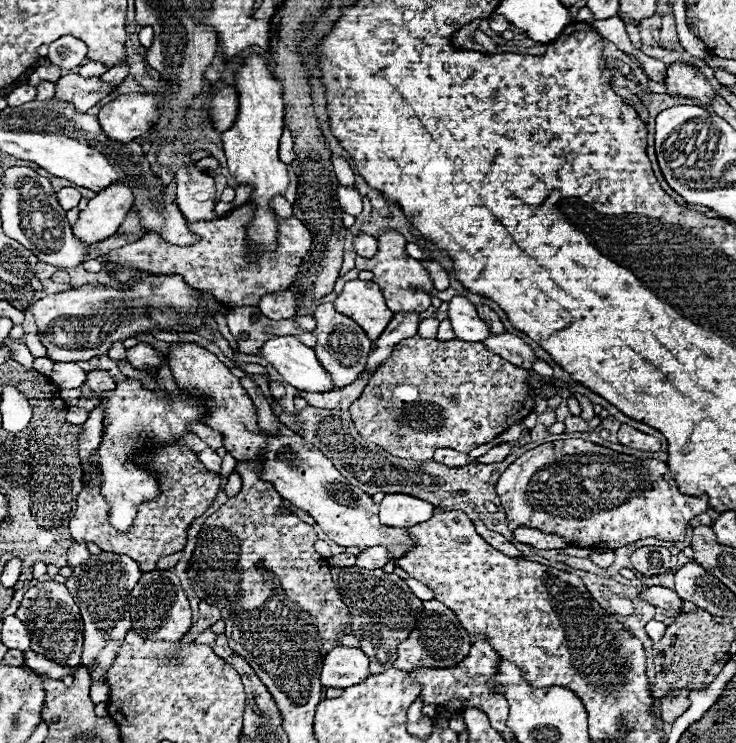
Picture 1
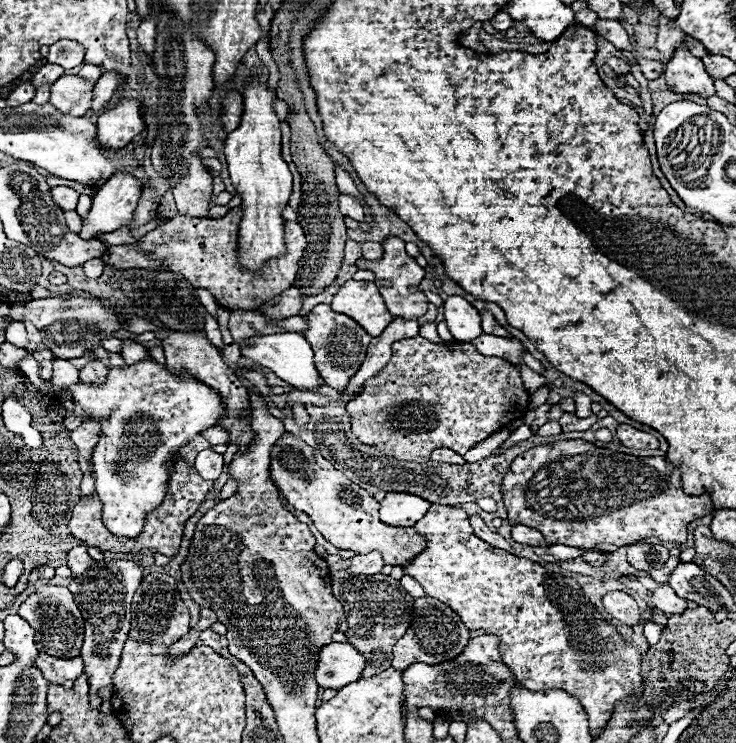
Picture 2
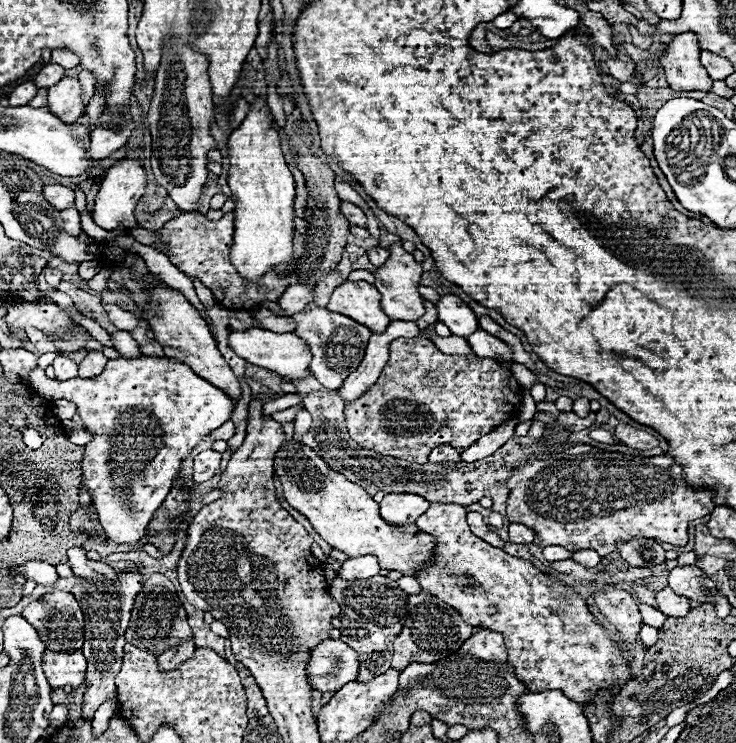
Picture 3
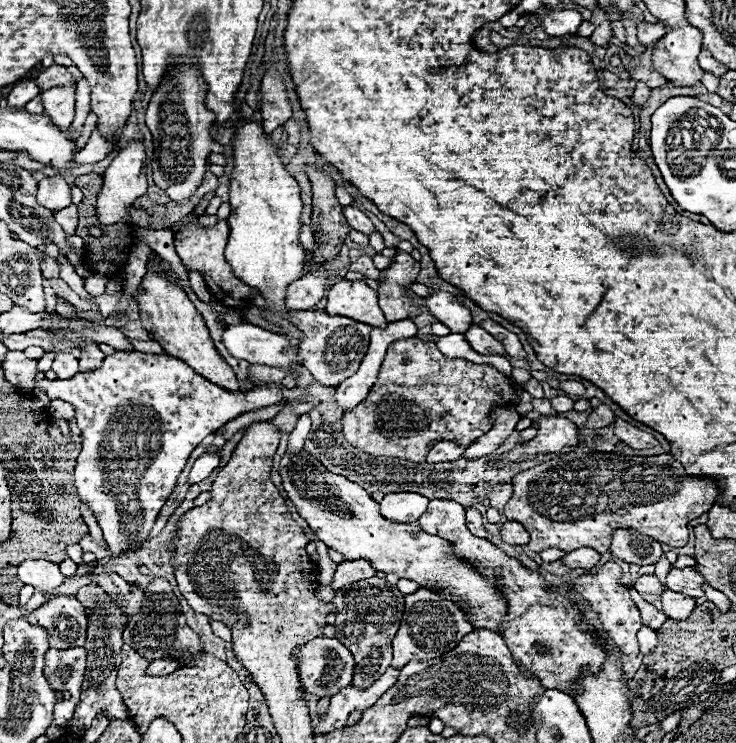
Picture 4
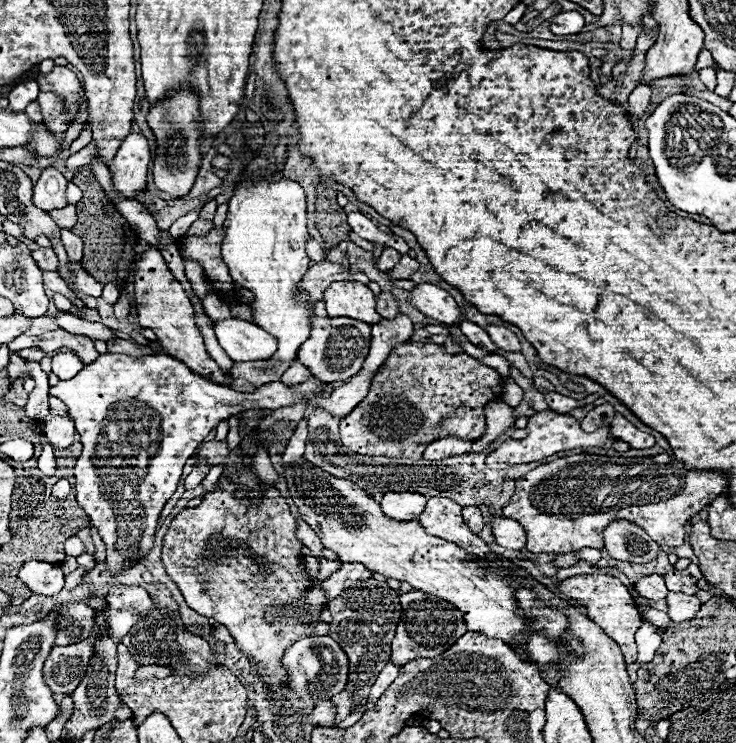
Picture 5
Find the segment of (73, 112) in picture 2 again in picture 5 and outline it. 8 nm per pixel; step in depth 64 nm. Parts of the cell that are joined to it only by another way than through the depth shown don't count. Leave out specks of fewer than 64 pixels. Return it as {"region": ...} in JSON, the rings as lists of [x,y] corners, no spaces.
{"region":[[[40,92],[36,98],[40,112],[42,112],[42,120],[46,124],[46,128],[50,132],[66,132],[68,128],[68,120],[64,116],[64,108],[62,108],[62,98],[52,94],[52,92]]]}

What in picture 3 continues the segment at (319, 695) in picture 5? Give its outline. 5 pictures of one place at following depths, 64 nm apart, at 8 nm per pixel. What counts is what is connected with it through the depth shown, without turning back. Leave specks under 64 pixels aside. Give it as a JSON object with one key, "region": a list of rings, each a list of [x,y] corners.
{"region":[[[322,640],[310,650],[308,672],[312,690],[336,692],[358,676],[358,656],[340,640]]]}

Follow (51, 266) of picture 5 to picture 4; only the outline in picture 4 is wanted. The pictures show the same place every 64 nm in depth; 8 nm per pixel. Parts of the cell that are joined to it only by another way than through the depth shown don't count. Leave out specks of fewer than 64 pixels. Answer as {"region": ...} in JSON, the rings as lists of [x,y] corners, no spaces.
{"region":[[[45,256],[40,261],[40,270],[44,274],[44,278],[58,278],[58,264],[56,264],[56,258],[50,258]]]}

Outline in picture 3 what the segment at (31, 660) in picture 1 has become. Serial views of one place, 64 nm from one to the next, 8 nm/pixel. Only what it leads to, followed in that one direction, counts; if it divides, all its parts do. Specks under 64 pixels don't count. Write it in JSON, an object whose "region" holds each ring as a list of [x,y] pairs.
{"region":[[[80,650],[76,652],[46,652],[42,656],[44,674],[52,688],[72,686],[76,690],[84,682],[86,658]]]}

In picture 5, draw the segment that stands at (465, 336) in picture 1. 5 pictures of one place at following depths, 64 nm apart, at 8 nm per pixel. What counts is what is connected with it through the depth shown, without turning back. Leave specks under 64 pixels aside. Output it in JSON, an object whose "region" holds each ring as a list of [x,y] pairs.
{"region":[[[416,284],[414,290],[408,292],[408,302],[422,312],[428,318],[434,318],[442,324],[460,324],[462,322],[462,312],[458,308],[458,304],[454,302],[454,298],[434,286],[434,284]]]}

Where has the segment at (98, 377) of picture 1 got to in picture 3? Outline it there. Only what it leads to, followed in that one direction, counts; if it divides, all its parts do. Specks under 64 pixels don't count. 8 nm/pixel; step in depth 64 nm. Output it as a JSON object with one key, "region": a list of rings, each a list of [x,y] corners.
{"region":[[[90,350],[78,367],[78,376],[80,378],[94,378],[94,376],[98,376],[98,372],[104,370],[104,366],[106,366],[106,356],[102,352]]]}

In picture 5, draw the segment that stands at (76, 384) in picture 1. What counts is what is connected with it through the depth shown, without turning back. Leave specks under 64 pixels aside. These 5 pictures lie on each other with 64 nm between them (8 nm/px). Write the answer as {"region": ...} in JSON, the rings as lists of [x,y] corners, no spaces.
{"region":[[[62,352],[62,354],[56,354],[52,358],[52,372],[60,378],[60,380],[66,380],[66,378],[74,378],[74,374],[78,374],[78,370],[82,370],[82,362],[76,354],[72,352]]]}

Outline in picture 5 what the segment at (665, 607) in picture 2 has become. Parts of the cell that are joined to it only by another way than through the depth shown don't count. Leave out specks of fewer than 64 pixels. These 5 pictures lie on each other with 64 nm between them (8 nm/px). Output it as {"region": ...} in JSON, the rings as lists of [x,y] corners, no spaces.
{"region":[[[668,592],[666,602],[668,602],[668,616],[670,616],[674,622],[692,620],[692,618],[696,616],[696,612],[700,610],[700,606],[702,606],[702,602],[698,600],[698,596],[674,594],[674,592]]]}

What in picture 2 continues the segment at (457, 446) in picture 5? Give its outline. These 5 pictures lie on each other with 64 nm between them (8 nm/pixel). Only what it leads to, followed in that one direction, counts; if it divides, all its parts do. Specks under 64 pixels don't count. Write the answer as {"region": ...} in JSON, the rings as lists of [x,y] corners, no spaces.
{"region":[[[436,448],[436,450],[432,450],[430,460],[434,460],[434,462],[448,462],[448,464],[462,464],[464,462],[464,458],[460,454],[456,454],[454,450],[450,450],[450,448]]]}

